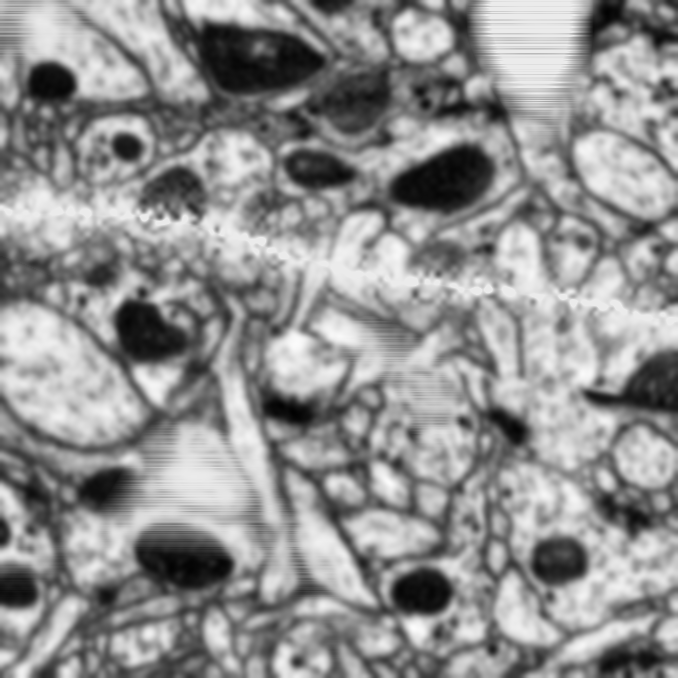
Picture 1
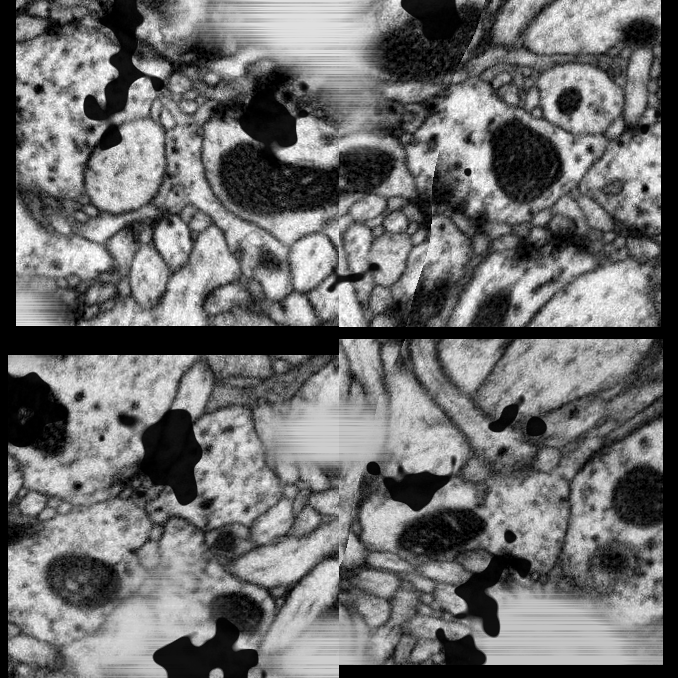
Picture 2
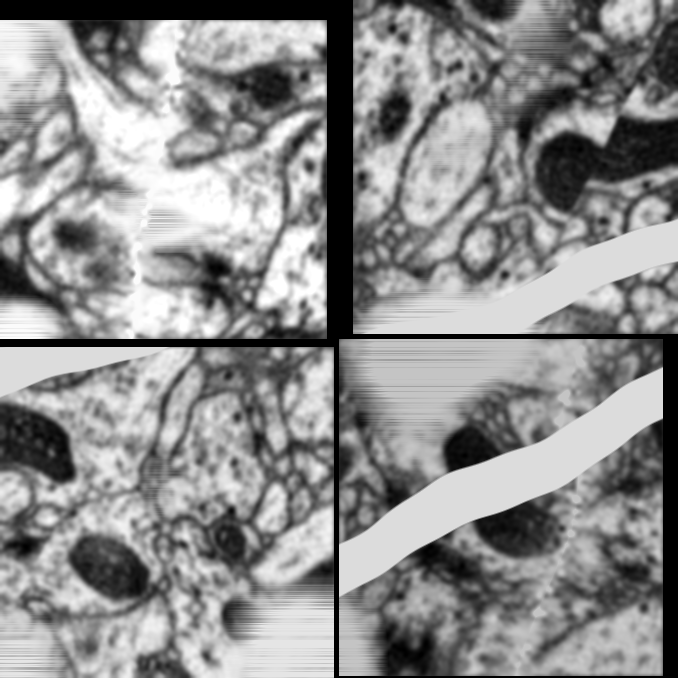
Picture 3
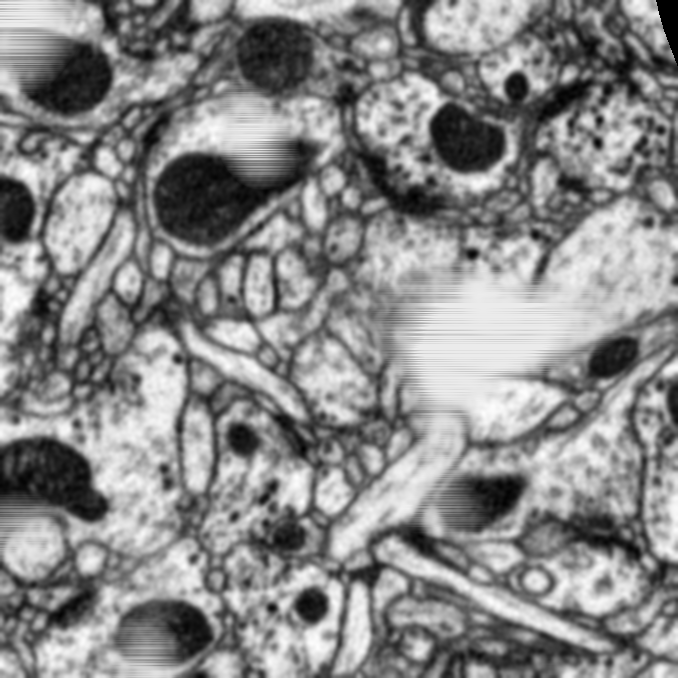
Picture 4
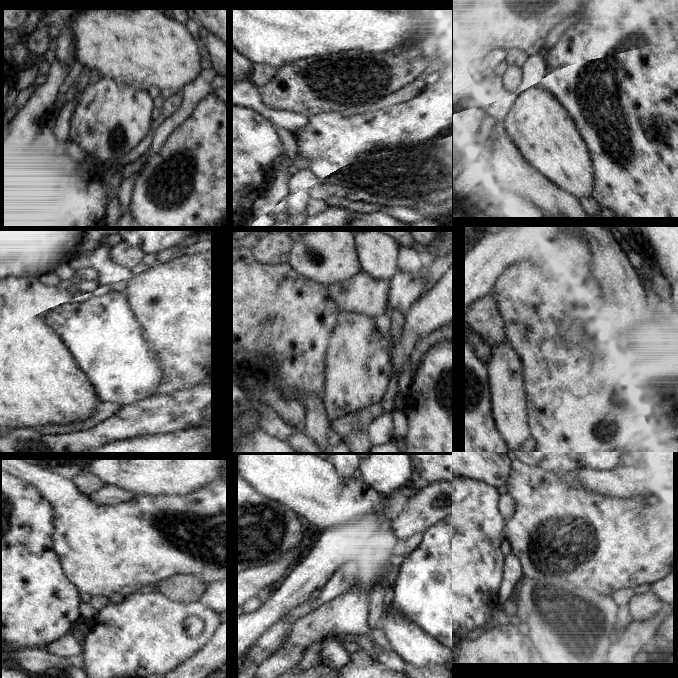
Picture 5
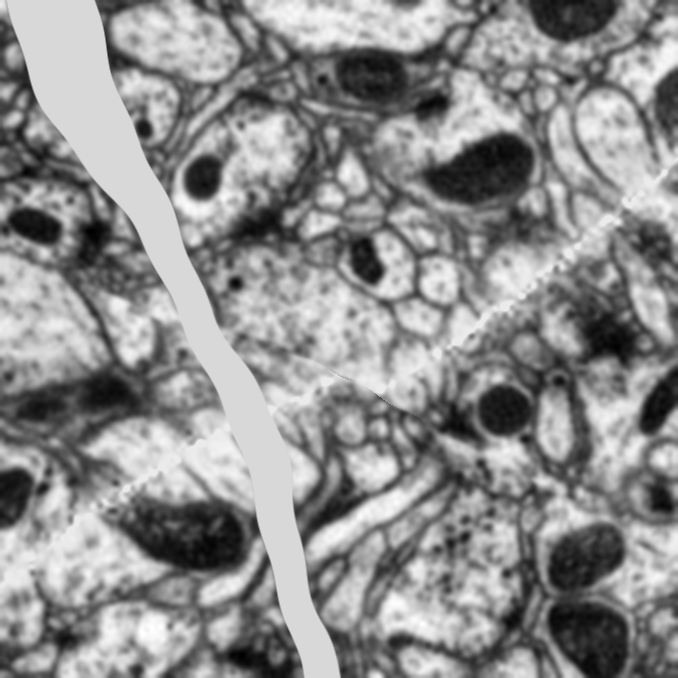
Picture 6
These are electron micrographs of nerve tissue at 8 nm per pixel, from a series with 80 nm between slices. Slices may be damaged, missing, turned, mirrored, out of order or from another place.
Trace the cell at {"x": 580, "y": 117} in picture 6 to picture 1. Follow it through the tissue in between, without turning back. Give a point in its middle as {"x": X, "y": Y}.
{"x": 622, "y": 173}

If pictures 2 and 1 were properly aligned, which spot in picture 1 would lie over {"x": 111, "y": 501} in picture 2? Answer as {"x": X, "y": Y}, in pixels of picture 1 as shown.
{"x": 531, "y": 465}

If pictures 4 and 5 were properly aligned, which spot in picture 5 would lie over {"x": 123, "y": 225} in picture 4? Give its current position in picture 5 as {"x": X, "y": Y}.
{"x": 509, "y": 165}

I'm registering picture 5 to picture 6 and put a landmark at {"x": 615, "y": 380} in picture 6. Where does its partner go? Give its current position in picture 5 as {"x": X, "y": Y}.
{"x": 572, "y": 376}

